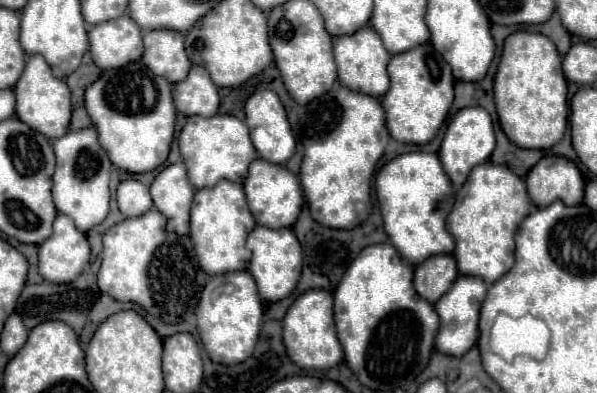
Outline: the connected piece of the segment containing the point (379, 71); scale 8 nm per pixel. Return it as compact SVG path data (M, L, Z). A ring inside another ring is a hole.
M370 26L358 30L352 36L340 36L334 42L334 60L338 66L338 80L356 90L356 92L364 92L368 96L384 96L384 92L388 92L388 72L386 72L386 64L390 60L388 50L384 48L378 32Z

